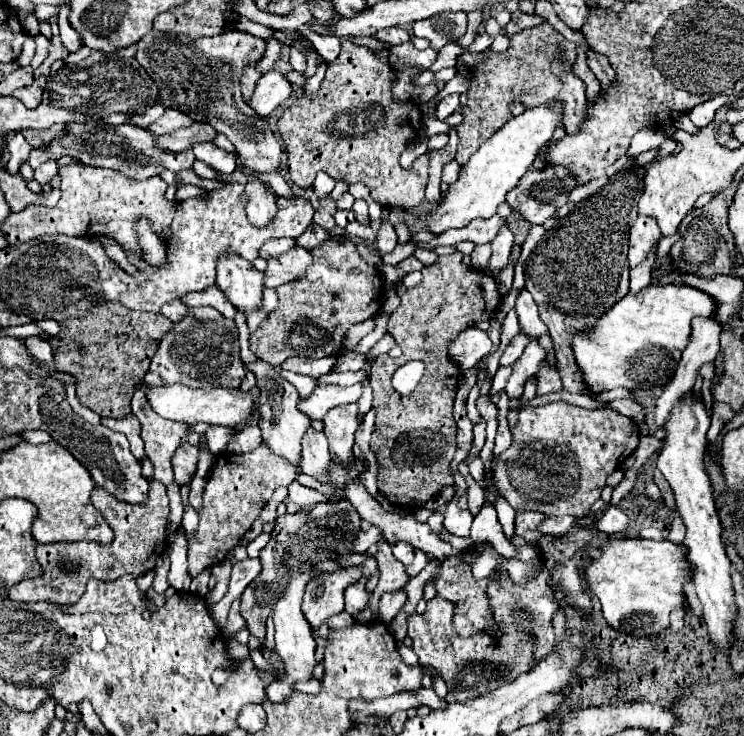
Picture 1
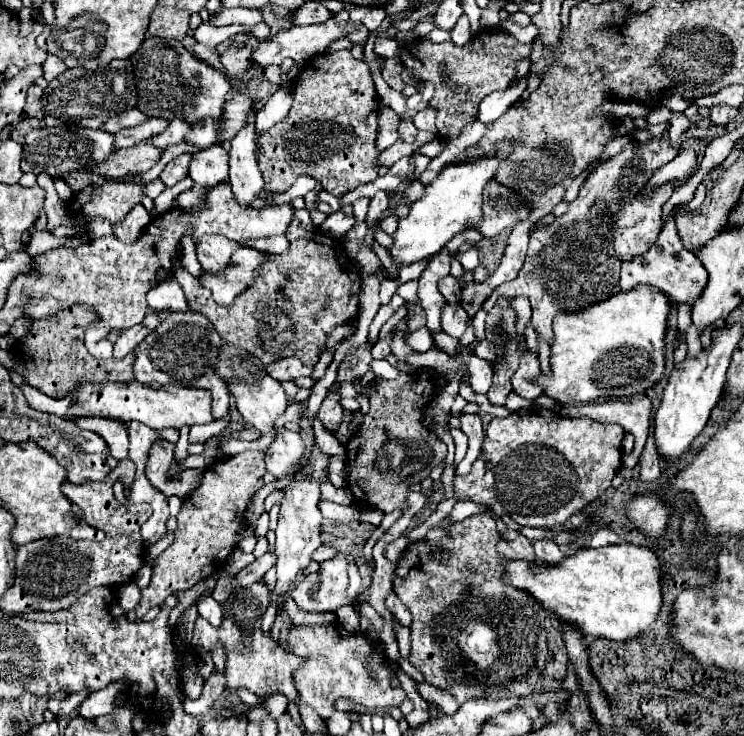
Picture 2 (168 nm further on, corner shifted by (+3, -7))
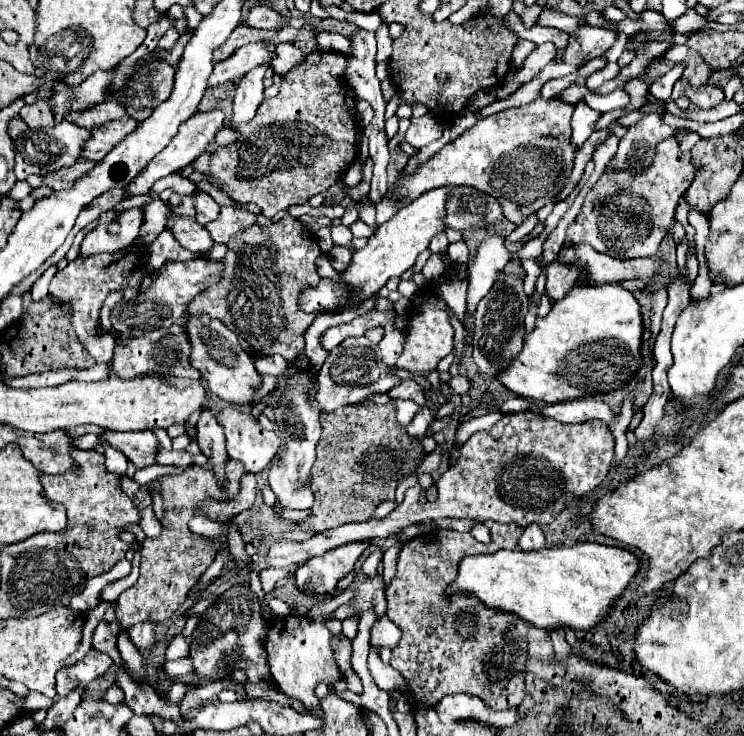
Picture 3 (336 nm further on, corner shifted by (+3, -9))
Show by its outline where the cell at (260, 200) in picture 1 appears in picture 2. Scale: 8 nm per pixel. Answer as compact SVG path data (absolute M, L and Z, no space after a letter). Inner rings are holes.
M249 117L249 123L229 141L229 185L235 199L245 207L257 199L259 189L263 187L263 177L255 161L257 135L251 125L253 121L255 117Z

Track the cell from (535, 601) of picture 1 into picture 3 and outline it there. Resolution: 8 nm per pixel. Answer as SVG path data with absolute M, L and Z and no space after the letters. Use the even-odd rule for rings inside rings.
M487 523L491 529L493 541L489 545L479 543L471 533L459 533L453 529L433 529L429 533L417 535L413 541L407 541L397 559L397 573L387 589L387 615L393 623L397 623L403 631L401 643L393 649L391 665L401 671L407 679L405 695L413 695L413 699L421 705L433 707L445 695L451 693L467 693L481 697L485 705L493 709L513 709L525 699L525 673L527 673L527 633L531 629L529 623L523 623L517 615L509 611L491 611L491 607L483 607L483 603L475 603L479 599L471 599L471 595L451 595L447 599L447 585L455 581L455 571L463 557L473 553L495 553L499 549L519 549L519 535L523 533L517 525L505 523Z

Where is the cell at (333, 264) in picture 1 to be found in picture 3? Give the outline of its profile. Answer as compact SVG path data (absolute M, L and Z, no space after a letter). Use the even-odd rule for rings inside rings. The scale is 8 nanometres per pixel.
M287 215L267 227L253 225L233 235L227 245L229 251L221 259L225 263L223 281L197 295L187 311L191 315L207 313L219 319L239 335L241 347L253 357L277 353L289 363L299 361L305 349L303 333L317 317L299 307L299 293L321 281L317 259L323 257L323 251L315 235L309 235L299 219Z

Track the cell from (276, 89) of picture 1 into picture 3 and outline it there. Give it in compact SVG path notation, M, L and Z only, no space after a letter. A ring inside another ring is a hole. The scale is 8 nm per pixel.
M213 109L213 111L207 111L207 113L195 113L189 121L185 121L185 123L181 125L179 133L171 139L171 143L147 165L147 169L127 187L127 195L131 197L131 195L147 193L157 179L161 179L161 177L165 177L165 175L169 175L169 173L173 173L173 171L179 171L179 169L183 169L183 167L189 165L189 163L193 163L193 161L215 141L217 131L223 129L223 121L225 121L225 113L223 113L221 109Z

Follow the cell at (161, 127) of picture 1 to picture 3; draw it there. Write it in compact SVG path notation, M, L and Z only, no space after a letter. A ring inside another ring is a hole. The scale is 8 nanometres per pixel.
M127 119L125 123L111 121L91 131L91 141L85 145L83 159L91 159L91 161L103 159L103 155L107 155L107 151L111 151L115 143L121 143L121 139L125 139L131 131L135 131L135 125L139 125L135 119Z

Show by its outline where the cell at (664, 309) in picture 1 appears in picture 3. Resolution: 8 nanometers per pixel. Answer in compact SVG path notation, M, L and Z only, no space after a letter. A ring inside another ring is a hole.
M597 285L597 287L575 287L563 299L555 301L547 317L535 321L535 331L525 335L525 345L513 365L499 375L499 381L519 397L559 403L571 399L593 397L627 385L635 373L643 367L643 315L641 305L631 291L619 285Z

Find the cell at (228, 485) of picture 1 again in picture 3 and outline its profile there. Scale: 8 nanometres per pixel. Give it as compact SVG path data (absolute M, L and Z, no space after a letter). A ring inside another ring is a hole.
M229 461L225 467L225 481L221 483L213 471L201 467L187 467L181 475L159 477L159 491L163 495L165 517L163 517L163 531L159 539L145 539L141 549L141 575L139 581L119 595L115 615L123 627L131 627L141 621L155 621L161 623L169 619L187 599L189 589L215 561L215 547L203 535L191 533L189 521L191 517L199 515L199 507L207 501L231 501L239 493L241 477L247 475L243 465Z

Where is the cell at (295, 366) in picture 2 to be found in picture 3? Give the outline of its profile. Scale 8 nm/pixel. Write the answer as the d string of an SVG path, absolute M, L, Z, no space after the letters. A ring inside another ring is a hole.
M281 355L273 357L259 357L255 361L255 367L261 375L275 375L275 377L285 377L289 373L289 363Z

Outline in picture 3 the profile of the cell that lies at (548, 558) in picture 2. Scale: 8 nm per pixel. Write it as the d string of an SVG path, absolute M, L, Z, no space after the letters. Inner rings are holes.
M535 523L529 525L529 527L525 527L525 531L523 531L521 539L519 539L519 547L523 551L539 551L539 549L545 549L547 545L545 545L545 535L543 535L541 527L535 525Z

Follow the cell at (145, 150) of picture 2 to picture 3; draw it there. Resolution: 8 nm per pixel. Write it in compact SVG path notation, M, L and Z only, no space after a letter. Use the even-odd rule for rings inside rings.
M79 159L75 165L71 167L63 167L59 171L47 173L45 175L45 185L49 185L51 189L65 189L65 187L73 187L75 179L81 179L83 175L87 175L87 171L91 171L91 167L95 167L97 161L89 161L89 159Z

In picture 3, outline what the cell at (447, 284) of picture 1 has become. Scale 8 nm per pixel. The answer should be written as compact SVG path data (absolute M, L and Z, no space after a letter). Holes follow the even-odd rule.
M363 401L359 415L347 422L348 408L339 408L333 413L321 413L323 433L317 443L317 461L311 471L311 489L315 503L313 515L303 521L303 529L327 531L345 523L367 521L375 507L383 501L395 499L397 483L415 473L423 459L423 445L419 439L411 439L405 427L395 417L393 401L377 405Z

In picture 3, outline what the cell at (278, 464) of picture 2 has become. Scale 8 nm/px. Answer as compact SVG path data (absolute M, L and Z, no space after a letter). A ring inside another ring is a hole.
M223 407L217 419L225 429L231 459L241 461L249 473L261 473L271 465L281 449L281 439L275 431L263 429L247 409Z

